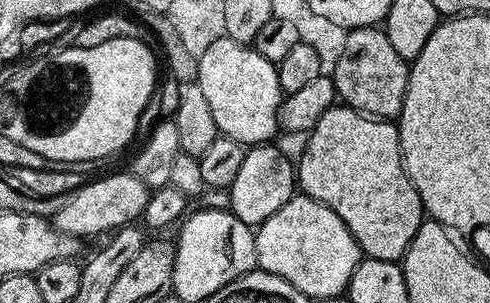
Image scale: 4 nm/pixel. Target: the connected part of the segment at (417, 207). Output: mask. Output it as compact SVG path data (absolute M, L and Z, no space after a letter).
M340 103L318 119L305 141L304 154L295 166L299 192L330 207L346 223L364 257L399 262L426 217L404 170L399 128L391 120L370 117Z

